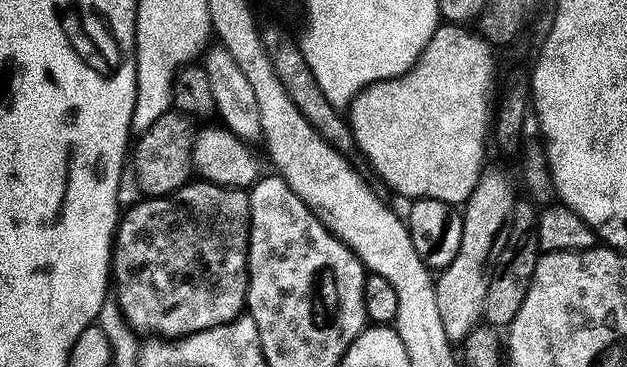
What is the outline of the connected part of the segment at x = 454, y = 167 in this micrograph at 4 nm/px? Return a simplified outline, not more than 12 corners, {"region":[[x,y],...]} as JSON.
{"region":[[436,26],[346,120],[396,193],[463,206],[486,168],[493,46]]}

